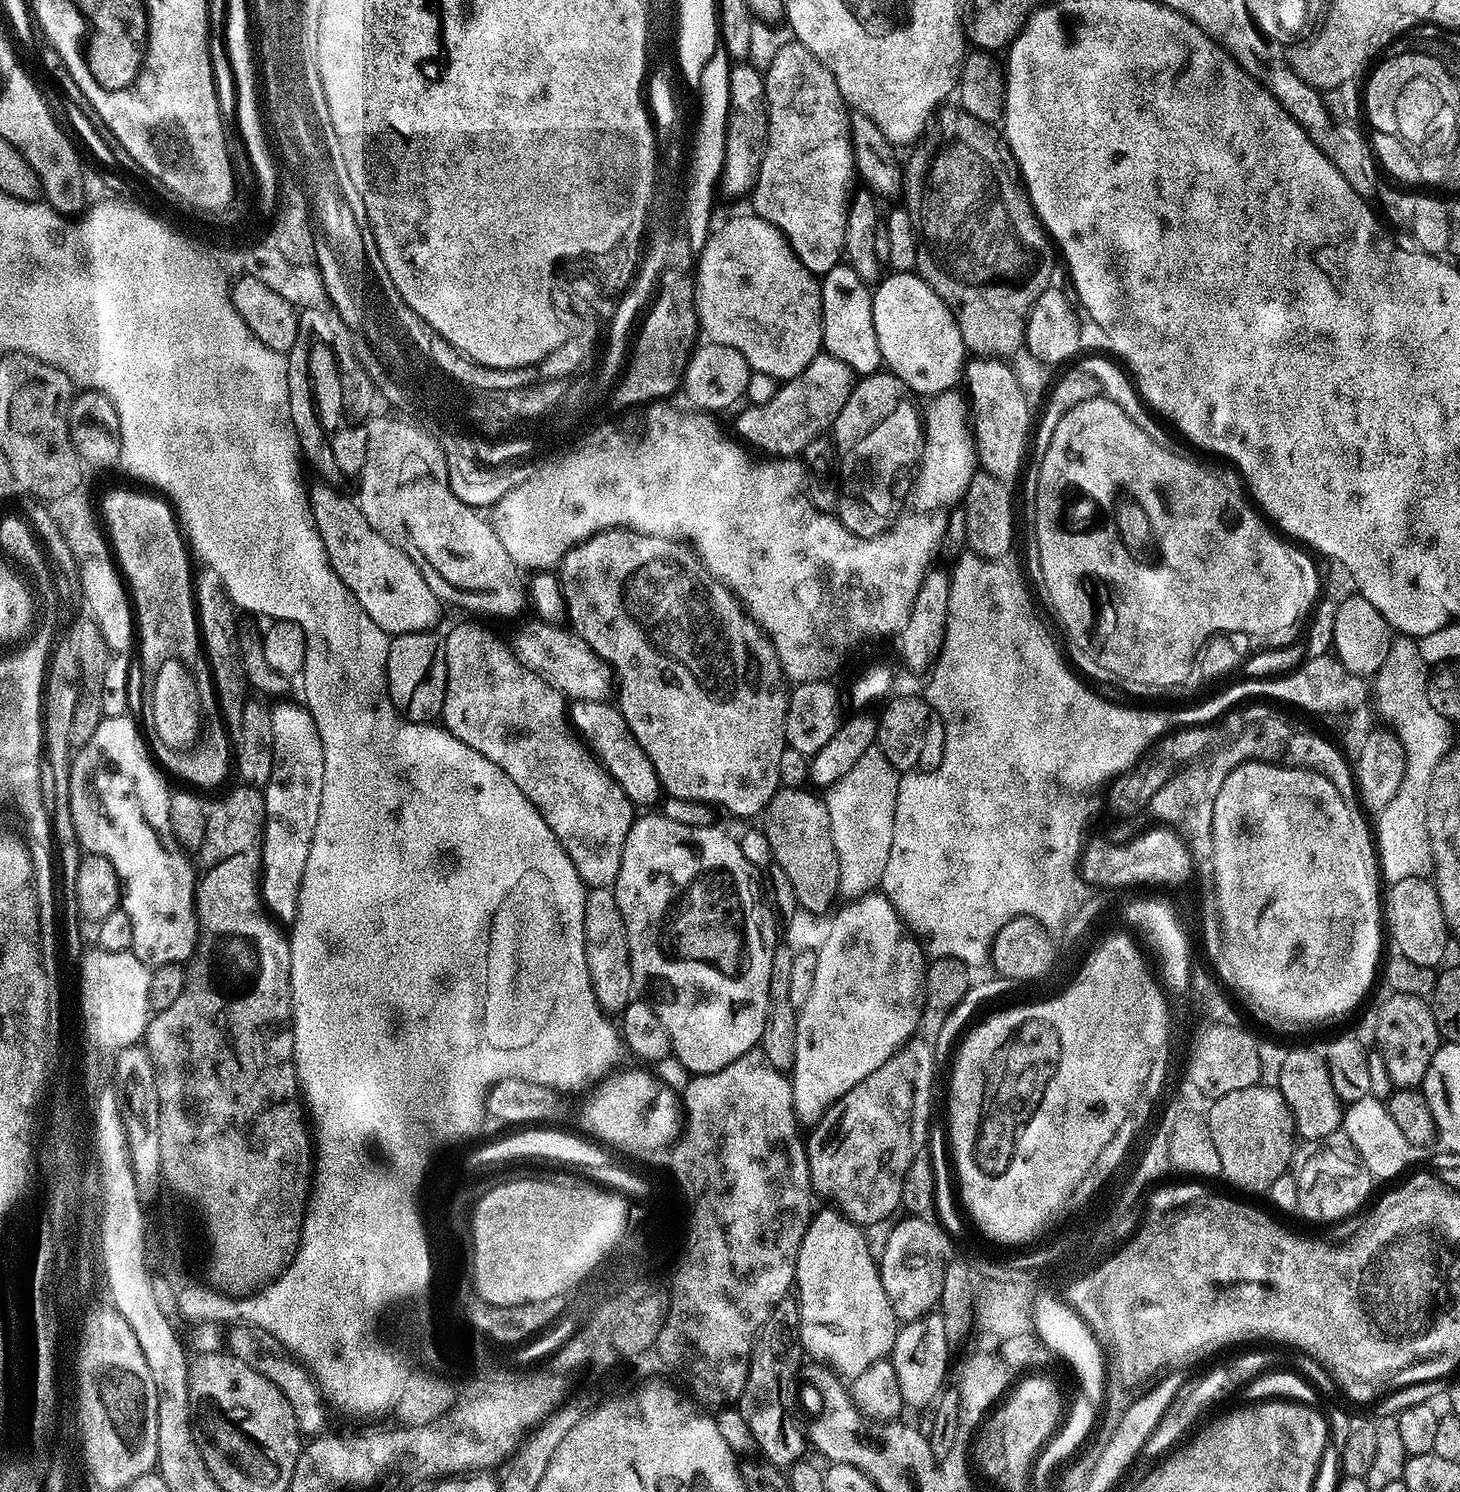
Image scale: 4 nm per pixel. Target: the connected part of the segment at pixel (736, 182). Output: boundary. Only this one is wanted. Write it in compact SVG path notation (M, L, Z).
M736 62L729 67L728 77L728 134L726 136L726 154L724 170L718 185L721 193L736 196L747 193L755 185L756 175L760 169L762 145L768 140L768 103L764 89L763 71L749 62Z

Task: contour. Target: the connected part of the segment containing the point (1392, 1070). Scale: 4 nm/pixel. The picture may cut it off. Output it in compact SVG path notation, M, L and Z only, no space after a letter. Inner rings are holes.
M1392 994L1389 997L1388 1001L1379 1005L1379 1009L1384 1012L1384 1020L1374 1020L1374 1024L1384 1024L1384 1039L1378 1042L1378 1052L1383 1056L1389 1070L1389 1078L1396 1088L1416 1088L1423 1085L1430 1058L1434 1058L1434 1054L1440 1048L1440 1031L1434 1022L1432 1005L1425 997L1410 994Z

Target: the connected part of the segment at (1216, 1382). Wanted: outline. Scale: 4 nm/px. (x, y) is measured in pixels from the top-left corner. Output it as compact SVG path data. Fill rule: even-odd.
M1250 1352L1242 1358L1236 1359L1232 1364L1232 1369L1224 1366L1216 1368L1198 1380L1189 1379L1179 1388L1178 1394L1174 1396L1174 1401L1166 1408L1166 1413L1159 1419L1158 1426L1150 1434L1147 1439L1146 1446L1143 1447L1141 1455L1147 1459L1163 1457L1169 1453L1176 1445L1174 1445L1199 1418L1202 1411L1216 1400L1228 1397L1236 1388L1237 1380L1241 1383L1248 1383L1255 1378L1257 1372L1261 1369L1260 1363L1264 1360L1263 1356Z

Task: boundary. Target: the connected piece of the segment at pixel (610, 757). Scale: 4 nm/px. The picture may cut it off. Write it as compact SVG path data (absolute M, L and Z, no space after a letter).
M577 700L571 705L572 707L572 722L570 724L580 731L582 739L588 743L586 745L587 751L598 761L600 768L612 777L613 782L628 795L628 799L632 801L633 805L640 806L640 804L652 804L659 796L662 796L662 789L660 787L660 780L656 777L654 770L648 756L643 750L636 745L632 738L631 732L628 731L626 722L620 717L619 707L608 705L608 702L601 702L599 700Z

